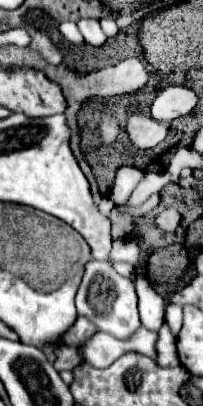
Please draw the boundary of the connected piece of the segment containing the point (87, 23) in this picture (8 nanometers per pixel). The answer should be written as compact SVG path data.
M81 18L77 22L77 26L79 26L79 32L83 34L85 42L91 46L101 46L107 40L105 32L99 26L99 20L95 20L95 18Z

